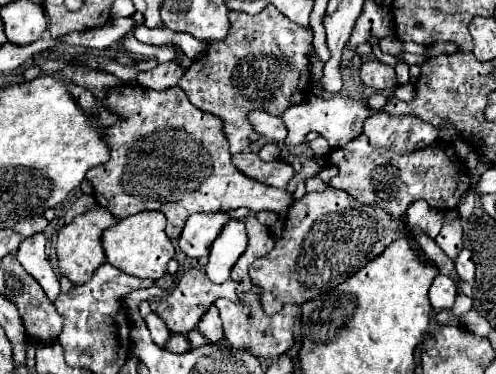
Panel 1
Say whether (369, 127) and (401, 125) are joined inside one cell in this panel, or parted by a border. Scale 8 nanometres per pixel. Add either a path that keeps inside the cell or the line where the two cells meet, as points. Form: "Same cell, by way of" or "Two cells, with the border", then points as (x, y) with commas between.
Same cell, by way of (378, 134)

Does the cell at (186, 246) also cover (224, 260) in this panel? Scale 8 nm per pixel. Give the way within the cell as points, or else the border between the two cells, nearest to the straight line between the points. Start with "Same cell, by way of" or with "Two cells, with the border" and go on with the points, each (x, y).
Two cells, with the border (209, 257), (211, 245), (231, 219)

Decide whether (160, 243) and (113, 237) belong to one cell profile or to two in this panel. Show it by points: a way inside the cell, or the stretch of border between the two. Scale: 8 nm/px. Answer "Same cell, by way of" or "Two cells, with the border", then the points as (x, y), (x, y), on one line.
Same cell, by way of (131, 248), (127, 237)

